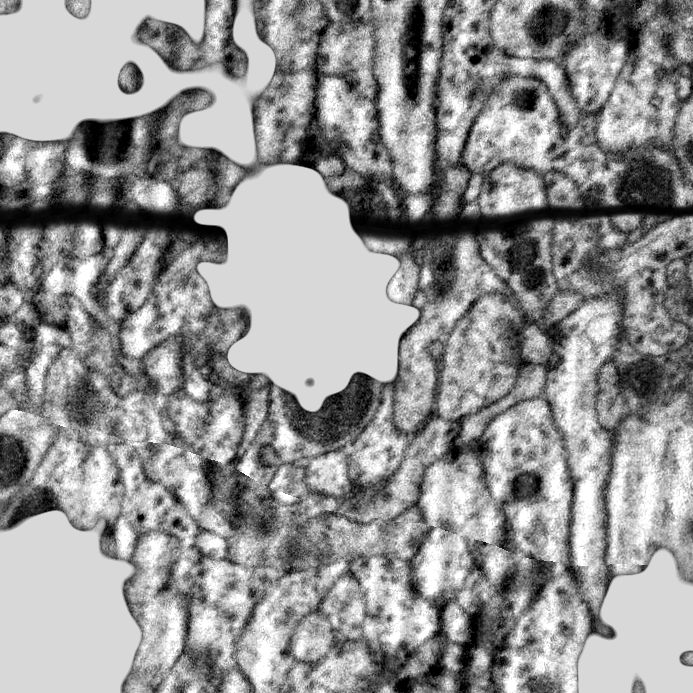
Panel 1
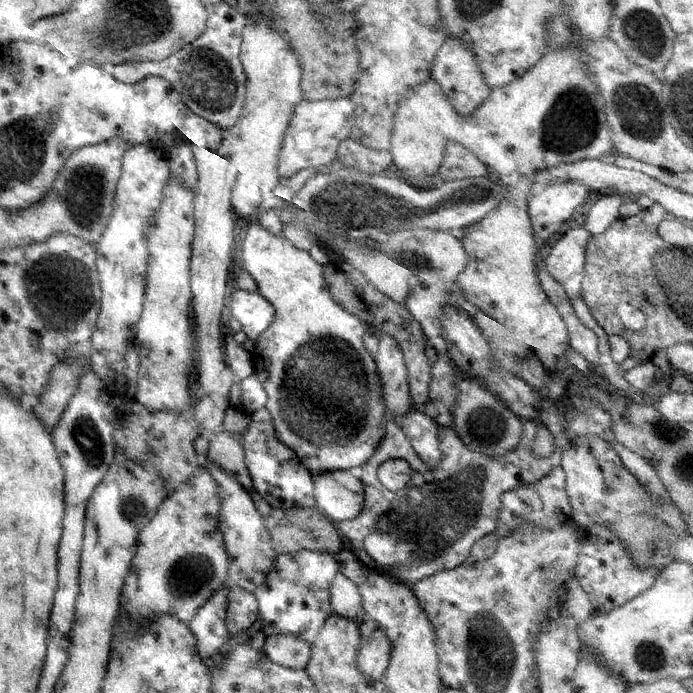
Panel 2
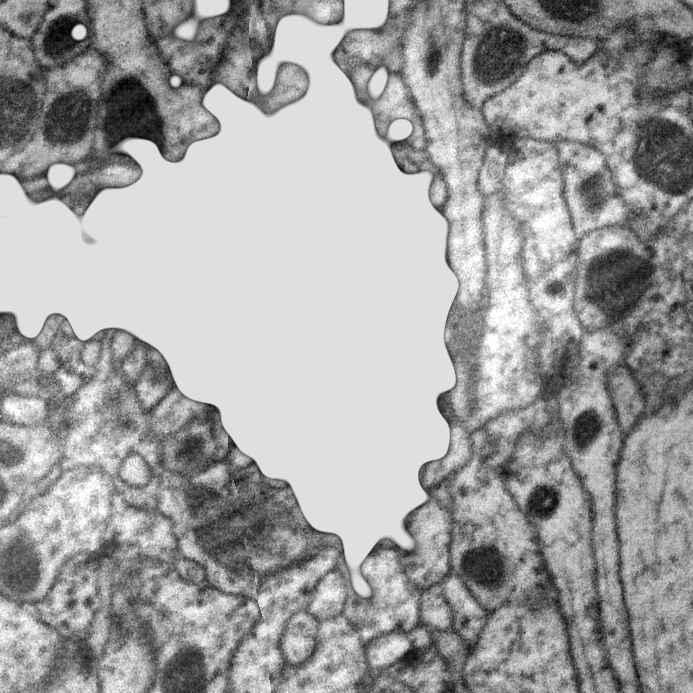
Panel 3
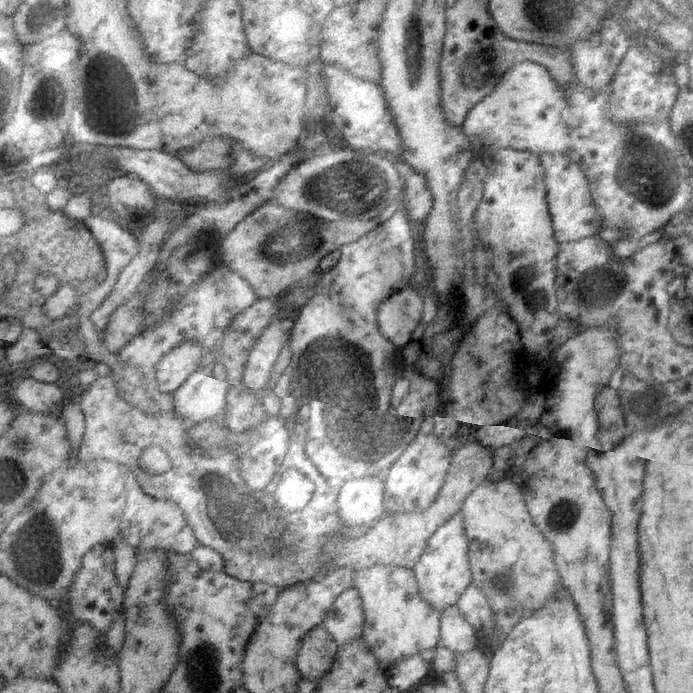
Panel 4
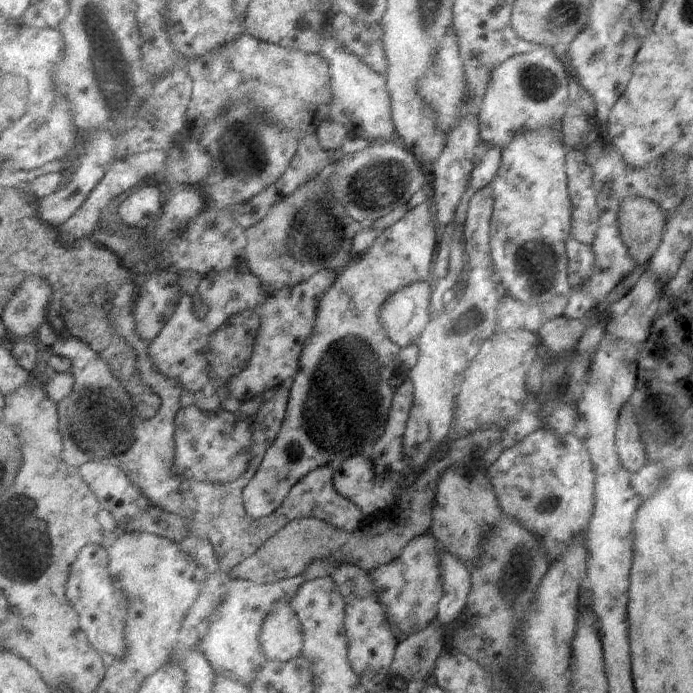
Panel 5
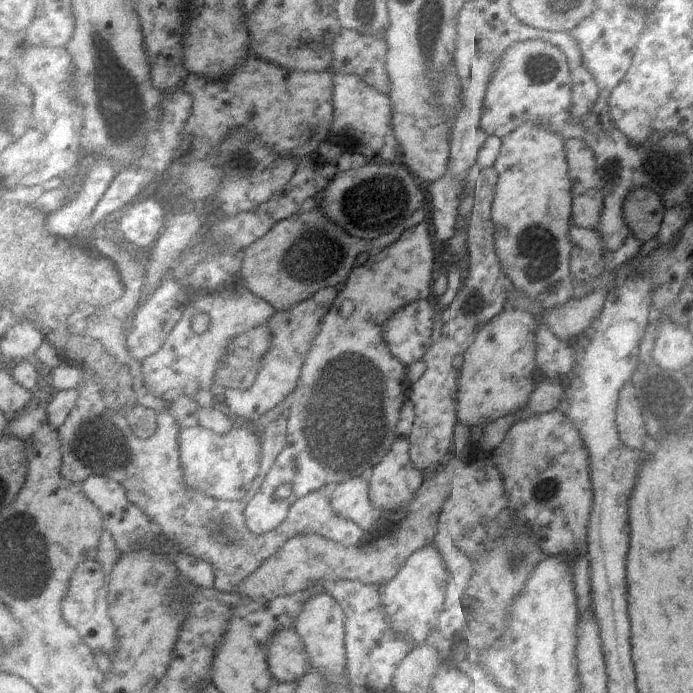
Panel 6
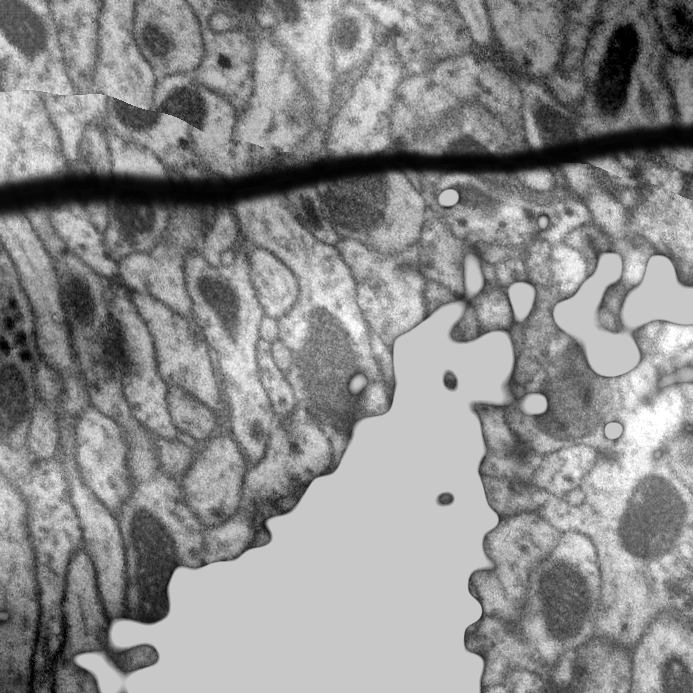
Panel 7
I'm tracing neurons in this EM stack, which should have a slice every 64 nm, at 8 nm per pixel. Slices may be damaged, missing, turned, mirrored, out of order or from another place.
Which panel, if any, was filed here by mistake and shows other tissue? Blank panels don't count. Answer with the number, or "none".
none

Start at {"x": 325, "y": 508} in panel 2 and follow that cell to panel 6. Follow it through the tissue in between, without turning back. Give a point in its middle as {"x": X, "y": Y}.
{"x": 351, "y": 500}

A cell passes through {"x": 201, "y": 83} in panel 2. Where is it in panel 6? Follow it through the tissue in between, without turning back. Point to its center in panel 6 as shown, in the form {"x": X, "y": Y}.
{"x": 486, "y": 27}

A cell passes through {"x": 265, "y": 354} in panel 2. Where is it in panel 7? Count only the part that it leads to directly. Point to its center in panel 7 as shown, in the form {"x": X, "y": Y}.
{"x": 331, "y": 368}

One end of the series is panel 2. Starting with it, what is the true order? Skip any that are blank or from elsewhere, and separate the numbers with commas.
2, 3, 4, 1, 6, 5, 7

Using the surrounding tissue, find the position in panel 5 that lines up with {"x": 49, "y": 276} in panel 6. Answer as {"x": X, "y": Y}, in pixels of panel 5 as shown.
{"x": 49, "y": 260}

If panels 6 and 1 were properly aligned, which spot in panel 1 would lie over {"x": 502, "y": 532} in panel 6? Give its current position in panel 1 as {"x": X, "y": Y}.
{"x": 483, "y": 531}

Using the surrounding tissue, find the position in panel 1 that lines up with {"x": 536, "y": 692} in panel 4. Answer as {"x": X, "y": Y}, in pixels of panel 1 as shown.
{"x": 537, "y": 685}

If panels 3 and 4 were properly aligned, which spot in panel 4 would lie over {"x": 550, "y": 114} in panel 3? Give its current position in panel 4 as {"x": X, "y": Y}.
{"x": 532, "y": 125}

